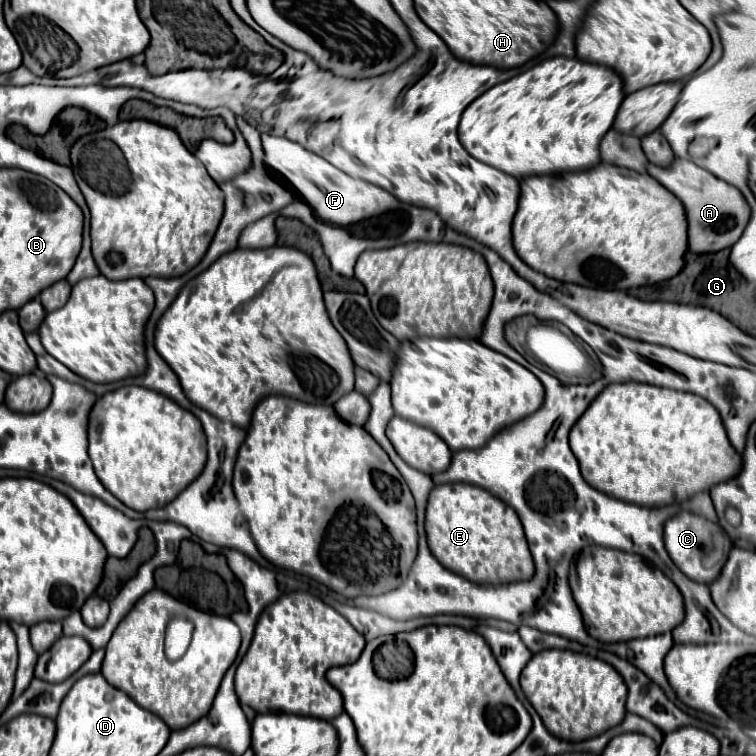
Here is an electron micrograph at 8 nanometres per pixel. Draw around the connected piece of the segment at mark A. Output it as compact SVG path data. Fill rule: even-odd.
M676 158L668 168L648 164L648 174L682 200L688 216L688 246L692 252L712 254L724 248L732 248L734 242L742 236L746 222L750 220L750 206L738 188L682 158Z

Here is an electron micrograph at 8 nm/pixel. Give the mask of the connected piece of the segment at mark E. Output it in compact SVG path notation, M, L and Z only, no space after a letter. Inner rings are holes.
M442 484L430 492L426 508L426 534L432 554L450 572L474 584L506 584L530 580L534 562L516 512L472 484Z

